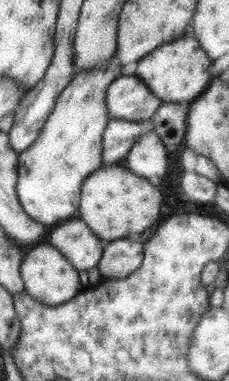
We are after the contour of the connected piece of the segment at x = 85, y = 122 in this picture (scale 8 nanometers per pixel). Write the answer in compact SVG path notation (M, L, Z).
M117 53L111 59L89 69L80 69L75 73L70 84L60 93L55 107L47 118L44 128L30 148L19 153L17 195L23 209L32 220L48 226L58 226L79 217L80 186L82 182L103 165L103 134L107 127L108 107L107 88L116 78L114 70L121 66Z

